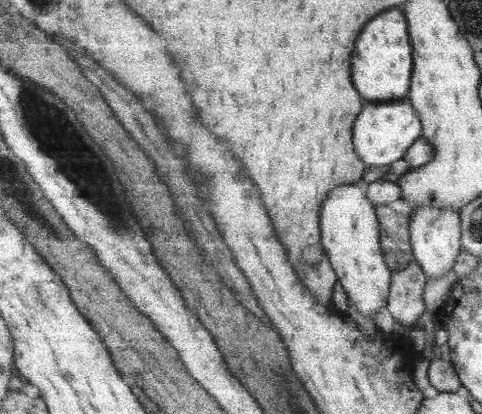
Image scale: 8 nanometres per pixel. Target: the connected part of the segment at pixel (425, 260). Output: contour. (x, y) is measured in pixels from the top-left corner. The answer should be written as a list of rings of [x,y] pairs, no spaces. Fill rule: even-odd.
[[[419,207],[419,209],[412,210],[410,214],[413,254],[427,275],[427,279],[438,279],[450,273],[462,253],[463,226],[459,213],[460,211],[455,209],[442,207]]]

